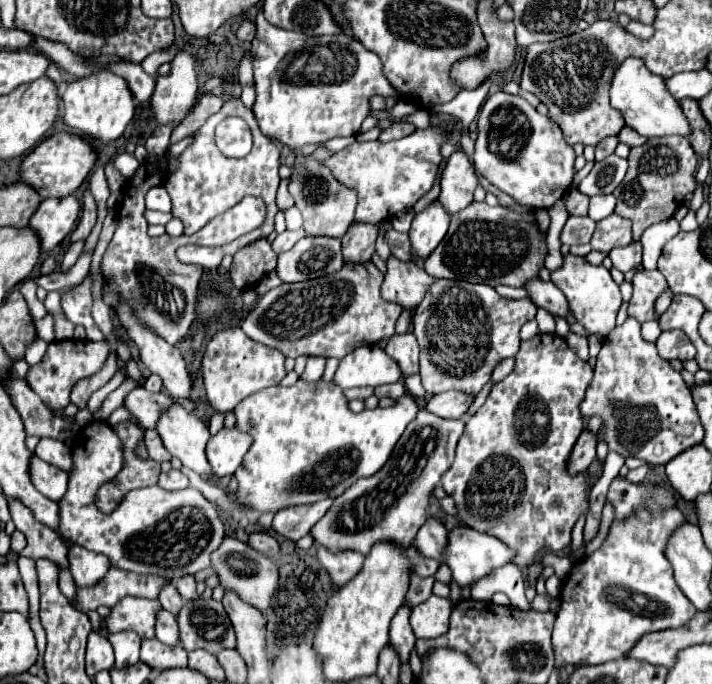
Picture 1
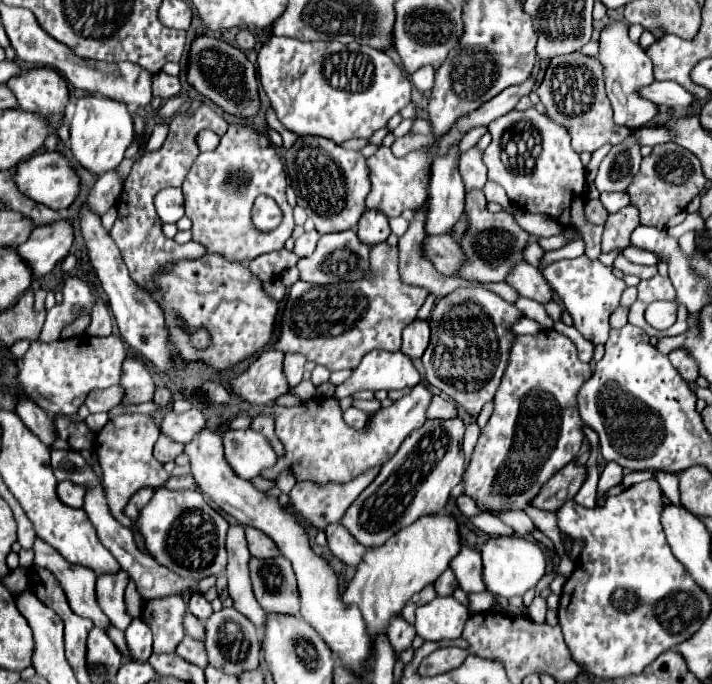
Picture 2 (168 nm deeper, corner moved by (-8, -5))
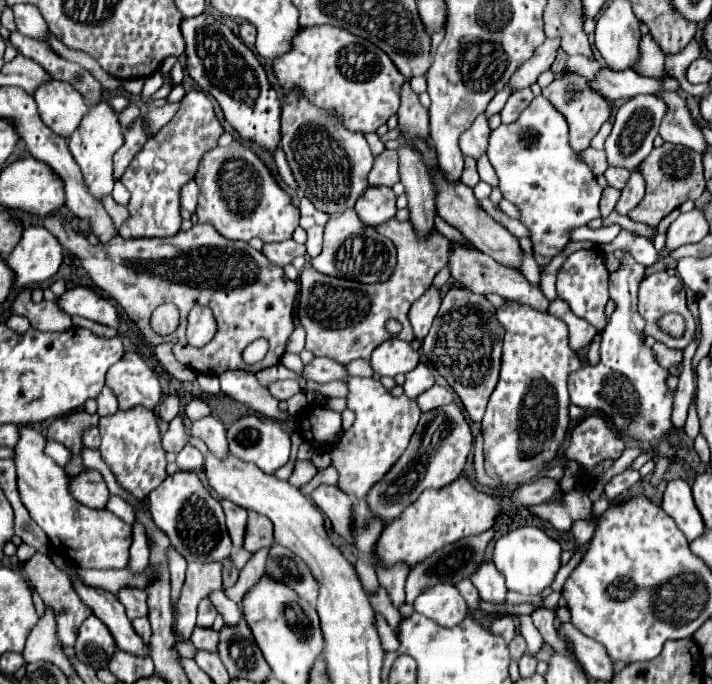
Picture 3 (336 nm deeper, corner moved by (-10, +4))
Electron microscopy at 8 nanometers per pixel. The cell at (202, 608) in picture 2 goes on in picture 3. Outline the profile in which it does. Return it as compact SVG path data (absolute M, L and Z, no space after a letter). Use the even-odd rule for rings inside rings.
M208 599L200 601L200 605L198 605L198 623L196 625L212 627L214 619L216 619L216 607Z

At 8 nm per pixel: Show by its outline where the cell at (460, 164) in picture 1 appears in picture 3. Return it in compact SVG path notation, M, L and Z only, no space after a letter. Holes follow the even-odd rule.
M480 115L472 123L472 127L468 131L464 131L464 135L460 135L462 153L472 157L472 159L480 159L488 149L488 137L490 137L488 119L484 115Z

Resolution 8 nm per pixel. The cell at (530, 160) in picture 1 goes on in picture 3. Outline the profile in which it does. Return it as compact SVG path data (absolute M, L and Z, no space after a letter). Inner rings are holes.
M536 97L522 113L520 113L520 117L514 121L514 123L502 123L498 129L494 129L492 131L492 135L490 135L490 147L488 147L488 159L490 159L490 163L492 163L492 167L496 169L496 173L498 173L498 179L500 179L500 191L502 191L502 195L504 195L504 199L508 199L510 203L514 203L520 211L522 211L522 217L520 217L520 221L532 231L532 243L534 243L534 253L540 253L540 255L546 255L546 257L554 257L554 255L558 255L558 251L562 251L564 249L564 245L568 243L568 231L572 229L572 227L580 227L580 225L588 225L592 219L600 219L602 215L600 215L600 209L598 209L598 201L600 201L600 195L602 195L602 187L596 183L596 177L594 177L594 173L590 171L590 167L580 159L580 155L570 147L570 143L568 143L568 123L566 123L566 119L554 109L554 105L546 99L546 97Z

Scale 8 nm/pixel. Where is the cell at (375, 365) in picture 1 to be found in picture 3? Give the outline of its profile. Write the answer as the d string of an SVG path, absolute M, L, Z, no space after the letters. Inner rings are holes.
M388 339L376 347L370 357L370 365L380 377L394 377L398 373L412 371L420 361L420 355L410 347L410 343L400 339Z

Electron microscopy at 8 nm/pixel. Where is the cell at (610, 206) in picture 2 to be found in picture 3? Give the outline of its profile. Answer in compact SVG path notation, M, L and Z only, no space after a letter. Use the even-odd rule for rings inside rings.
M608 167L608 169L606 169L606 173L604 173L604 177L606 177L606 181L608 181L608 185L610 185L610 187L614 187L614 189L622 191L622 189L624 189L624 185L628 183L630 171L626 171L626 169L618 169L618 167Z

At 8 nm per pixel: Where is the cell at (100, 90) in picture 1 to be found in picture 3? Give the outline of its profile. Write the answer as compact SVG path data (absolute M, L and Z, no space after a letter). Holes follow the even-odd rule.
M100 101L100 105L90 105L88 113L80 121L78 129L72 133L68 147L70 147L70 153L74 155L76 163L80 165L80 169L84 173L84 179L86 179L90 193L98 199L112 193L112 187L114 187L112 157L122 145L124 145L124 131L122 131L118 113L104 101Z

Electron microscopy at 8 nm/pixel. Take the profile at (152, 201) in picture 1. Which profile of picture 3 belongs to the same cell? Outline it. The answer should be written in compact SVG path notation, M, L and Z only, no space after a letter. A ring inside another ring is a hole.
M190 181L188 185L184 185L184 189L180 189L180 207L192 213L196 209L196 197L198 197L198 185Z

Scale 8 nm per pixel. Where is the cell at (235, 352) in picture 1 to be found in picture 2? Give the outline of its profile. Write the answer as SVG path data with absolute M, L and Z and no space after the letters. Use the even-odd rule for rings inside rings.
M264 350L244 374L232 378L234 394L242 396L250 404L268 406L276 398L288 392L288 382L282 372L284 352L280 350Z

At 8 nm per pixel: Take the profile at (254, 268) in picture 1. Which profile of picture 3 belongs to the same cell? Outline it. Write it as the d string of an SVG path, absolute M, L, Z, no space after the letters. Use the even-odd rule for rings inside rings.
M288 239L288 241L280 241L280 243L266 243L264 249L262 249L264 257L268 261L272 261L274 265L288 265L294 257L298 255L306 255L306 247L296 243L294 239Z

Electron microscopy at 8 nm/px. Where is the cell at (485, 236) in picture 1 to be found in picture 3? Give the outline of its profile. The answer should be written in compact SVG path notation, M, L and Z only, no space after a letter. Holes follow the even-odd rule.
M466 157L464 161L466 161L466 167L464 167L464 173L462 173L462 183L468 185L468 187L476 187L476 183L480 181L478 171L476 171L476 161L472 161L470 157Z

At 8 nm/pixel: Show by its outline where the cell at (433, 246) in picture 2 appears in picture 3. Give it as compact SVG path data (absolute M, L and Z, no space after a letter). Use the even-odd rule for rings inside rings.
M452 241L452 253L448 257L448 267L450 267L450 273L452 277L464 285L466 289L474 291L474 293L496 293L504 299L510 299L510 301L520 301L522 305L528 305L532 309L538 309L538 311L546 311L548 309L548 299L544 297L544 293L540 291L540 287L532 287L526 277L516 271L516 269L508 269L504 265L498 265L492 257L480 253L476 247L472 245L464 245L464 243L458 243L458 241Z

